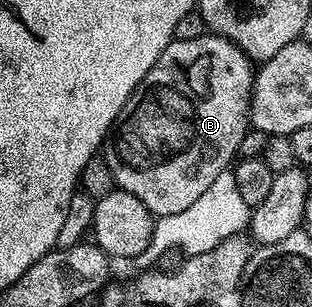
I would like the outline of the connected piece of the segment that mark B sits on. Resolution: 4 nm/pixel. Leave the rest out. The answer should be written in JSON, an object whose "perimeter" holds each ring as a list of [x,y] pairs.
{"perimeter":[[[211,33],[194,41],[173,38],[172,43],[162,49],[162,57],[154,61],[150,73],[142,77],[104,140],[102,156],[115,186],[134,193],[156,217],[190,209],[190,205],[210,189],[218,173],[229,170],[237,158],[243,135],[250,128],[248,106],[252,103],[253,78],[253,60],[243,55],[229,39]]]}

